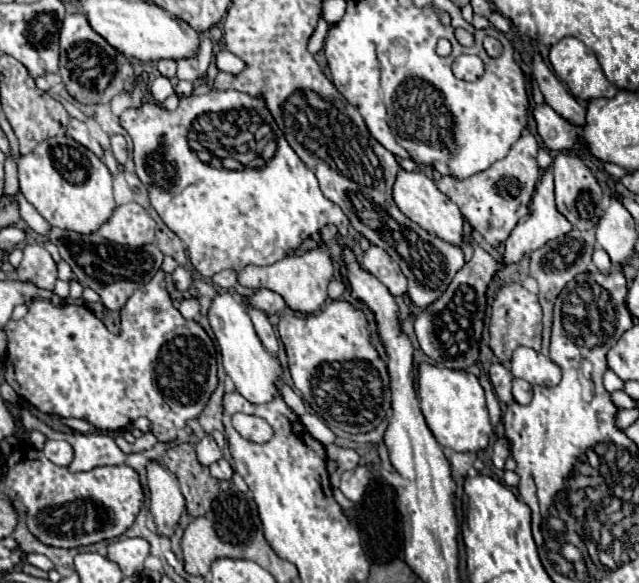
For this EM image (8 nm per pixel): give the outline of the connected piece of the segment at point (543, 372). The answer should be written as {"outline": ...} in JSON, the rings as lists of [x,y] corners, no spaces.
{"outline":[[[518,347],[514,351],[510,371],[514,377],[526,379],[532,385],[554,387],[560,381],[560,369],[548,357],[528,347]]]}

